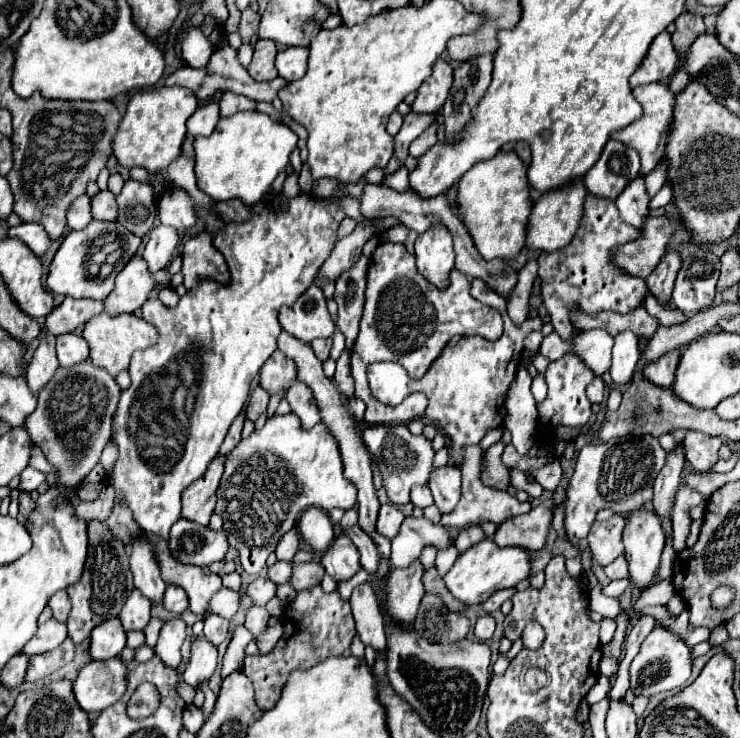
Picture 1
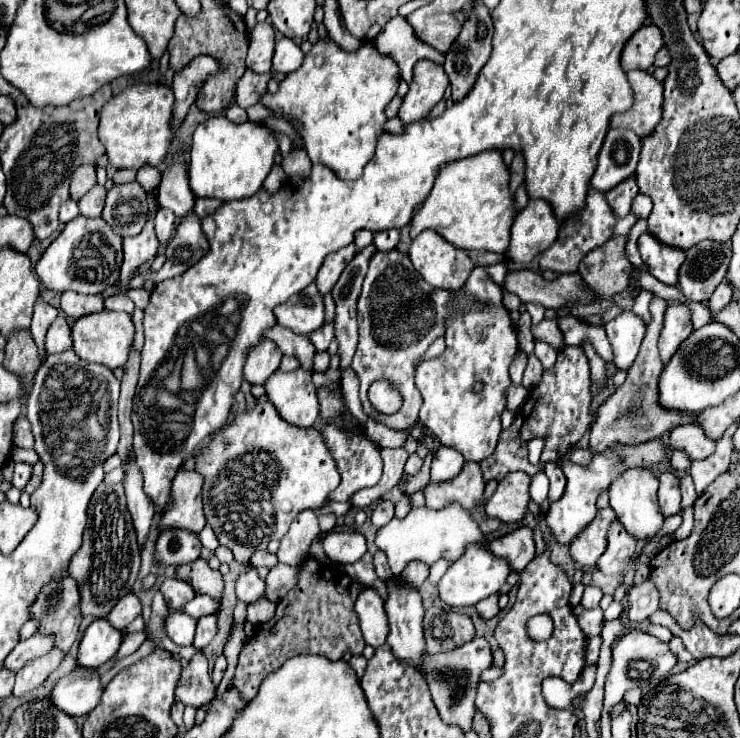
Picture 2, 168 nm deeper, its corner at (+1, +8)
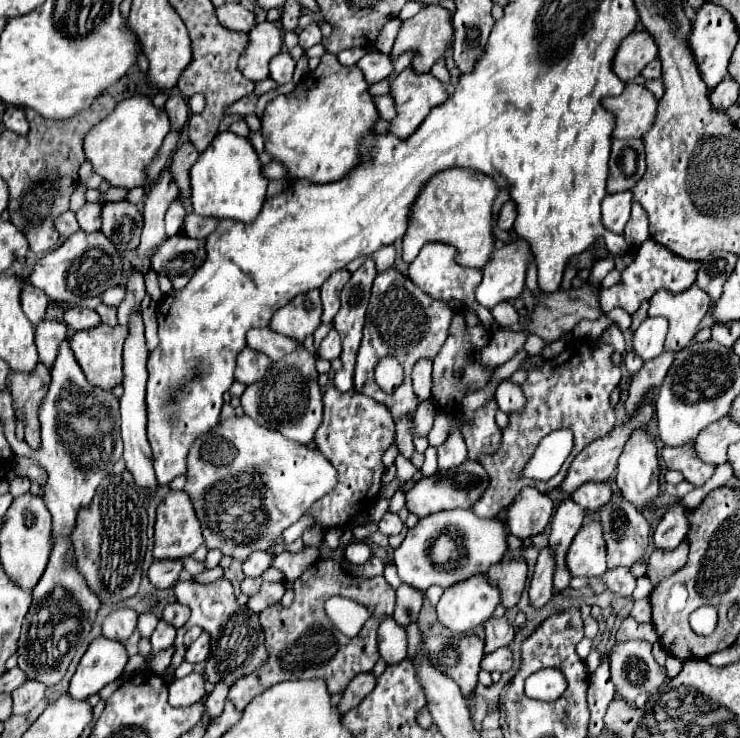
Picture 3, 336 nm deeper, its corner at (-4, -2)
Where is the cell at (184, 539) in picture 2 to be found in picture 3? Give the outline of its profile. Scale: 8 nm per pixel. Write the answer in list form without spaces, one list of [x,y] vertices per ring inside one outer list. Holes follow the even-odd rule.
[[[155,560],[149,568],[149,582],[163,590],[163,588],[169,588],[177,582],[179,578],[179,572],[183,570],[183,564],[181,560]]]

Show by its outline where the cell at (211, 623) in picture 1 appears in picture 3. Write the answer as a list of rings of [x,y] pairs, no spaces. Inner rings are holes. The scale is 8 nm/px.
[[[203,632],[189,648],[187,648],[187,654],[185,654],[185,660],[191,662],[191,664],[197,664],[197,662],[203,662],[209,654],[209,634]]]

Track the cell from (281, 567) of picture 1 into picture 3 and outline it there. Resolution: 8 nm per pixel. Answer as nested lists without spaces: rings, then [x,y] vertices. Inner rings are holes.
[[[253,552],[243,562],[243,574],[251,576],[251,578],[257,578],[271,566],[271,560],[273,560],[273,556],[269,552]]]

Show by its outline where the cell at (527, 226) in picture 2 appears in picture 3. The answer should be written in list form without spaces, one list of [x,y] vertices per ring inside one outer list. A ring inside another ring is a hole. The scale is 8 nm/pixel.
[[[525,240],[493,250],[481,270],[483,278],[475,288],[475,300],[485,308],[493,308],[499,302],[517,298],[525,288],[525,272],[531,260],[533,254]]]

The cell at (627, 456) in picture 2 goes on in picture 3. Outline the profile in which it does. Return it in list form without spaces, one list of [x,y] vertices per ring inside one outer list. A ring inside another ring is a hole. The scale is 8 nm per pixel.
[[[549,548],[541,550],[529,584],[529,602],[533,608],[543,608],[553,596],[553,566],[555,566],[553,552]]]

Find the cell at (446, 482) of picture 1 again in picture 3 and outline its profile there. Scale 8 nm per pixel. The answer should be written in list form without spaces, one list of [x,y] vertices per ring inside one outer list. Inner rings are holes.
[[[459,430],[451,432],[449,438],[437,448],[439,454],[439,468],[449,470],[449,466],[459,466],[467,458],[467,446]]]

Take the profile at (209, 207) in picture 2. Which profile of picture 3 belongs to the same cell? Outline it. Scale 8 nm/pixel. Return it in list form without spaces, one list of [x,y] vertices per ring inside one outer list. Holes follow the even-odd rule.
[[[187,214],[185,218],[185,224],[183,224],[183,230],[189,238],[207,238],[217,226],[217,220],[215,218],[201,218],[197,214]]]

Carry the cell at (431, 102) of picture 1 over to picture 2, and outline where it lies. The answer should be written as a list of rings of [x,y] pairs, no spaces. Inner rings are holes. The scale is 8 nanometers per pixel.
[[[418,60],[414,66],[414,80],[398,112],[404,124],[422,120],[444,98],[448,88],[448,76],[444,68],[432,60]]]

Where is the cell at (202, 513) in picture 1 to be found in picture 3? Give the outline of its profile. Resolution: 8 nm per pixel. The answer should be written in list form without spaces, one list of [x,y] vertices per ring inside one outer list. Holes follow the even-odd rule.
[[[169,492],[157,506],[155,560],[177,560],[191,556],[203,544],[201,524],[185,492]]]

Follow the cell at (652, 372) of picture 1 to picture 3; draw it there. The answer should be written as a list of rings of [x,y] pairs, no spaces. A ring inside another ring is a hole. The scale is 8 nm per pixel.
[[[697,284],[687,290],[673,294],[669,290],[659,290],[649,300],[649,316],[665,316],[669,320],[669,334],[665,350],[681,350],[691,344],[697,334],[701,318],[711,306],[711,298]]]

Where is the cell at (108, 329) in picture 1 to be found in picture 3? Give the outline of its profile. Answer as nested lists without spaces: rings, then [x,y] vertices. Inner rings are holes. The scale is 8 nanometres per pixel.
[[[99,324],[89,330],[79,330],[69,338],[69,346],[91,386],[111,390],[123,382],[123,342],[127,338],[127,326]]]

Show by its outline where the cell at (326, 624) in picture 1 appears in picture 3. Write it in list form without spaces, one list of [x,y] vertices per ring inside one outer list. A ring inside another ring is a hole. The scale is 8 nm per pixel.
[[[317,560],[311,568],[307,568],[301,576],[301,580],[295,580],[291,584],[295,598],[289,608],[283,608],[279,602],[265,608],[259,618],[269,642],[269,662],[261,666],[261,670],[255,670],[253,674],[239,678],[231,690],[229,700],[237,706],[237,710],[245,710],[245,706],[263,690],[267,690],[273,684],[285,682],[285,680],[315,680],[321,678],[329,684],[331,694],[339,694],[347,688],[347,684],[361,672],[371,672],[375,662],[379,660],[377,650],[377,628],[383,620],[383,614],[373,614],[369,624],[359,632],[355,638],[343,636],[339,630],[335,630],[333,622],[325,614],[325,600],[339,594],[351,600],[357,600],[365,606],[373,604],[385,604],[385,618],[393,614],[395,608],[395,588],[387,584],[383,576],[375,578],[355,578],[347,570],[341,568],[335,560]]]

